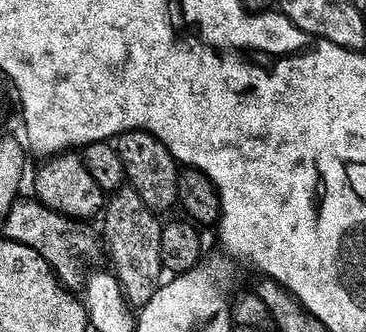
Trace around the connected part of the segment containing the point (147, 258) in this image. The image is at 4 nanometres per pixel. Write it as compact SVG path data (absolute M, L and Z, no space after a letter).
M111 194L106 197L103 219L103 242L111 247L113 274L121 285L128 303L137 310L153 300L161 287L165 269L161 258L161 235L164 223L134 194Z

